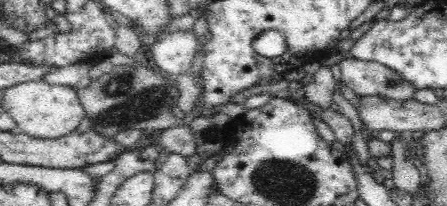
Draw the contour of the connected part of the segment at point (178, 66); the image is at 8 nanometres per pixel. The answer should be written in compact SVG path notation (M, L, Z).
M193 29L178 30L166 32L163 38L156 40L146 55L162 73L177 77L190 70L198 50L200 42Z

